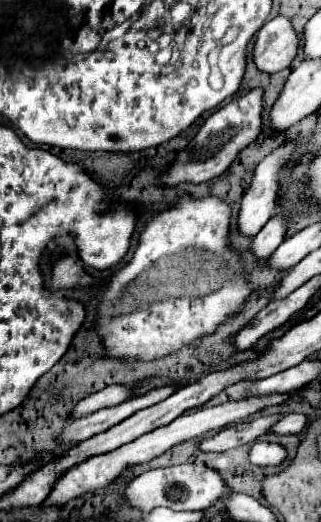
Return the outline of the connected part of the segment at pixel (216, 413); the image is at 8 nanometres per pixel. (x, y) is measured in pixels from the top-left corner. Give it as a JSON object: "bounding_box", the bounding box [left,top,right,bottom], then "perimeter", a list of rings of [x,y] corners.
{"bounding_box":[47,394,291,504],"perimeter":[[[273,394],[273,396],[267,396],[267,398],[249,398],[249,400],[239,400],[239,402],[227,402],[227,404],[221,404],[221,406],[215,406],[215,408],[201,408],[193,414],[183,414],[179,418],[175,418],[171,424],[167,426],[161,426],[161,428],[155,428],[143,436],[139,436],[137,440],[133,442],[127,442],[111,452],[105,452],[105,454],[99,454],[99,456],[91,456],[87,458],[85,462],[77,464],[75,468],[71,468],[67,474],[63,474],[59,478],[59,482],[53,486],[53,492],[49,494],[47,498],[47,504],[65,504],[67,500],[71,498],[77,498],[81,496],[83,492],[93,492],[97,488],[105,488],[109,486],[125,468],[133,466],[133,464],[141,464],[141,462],[147,462],[147,460],[153,460],[157,458],[159,454],[163,454],[165,450],[169,450],[171,446],[175,444],[181,444],[181,442],[187,442],[187,440],[195,440],[207,432],[215,432],[215,430],[221,430],[229,424],[235,424],[239,420],[243,420],[245,416],[249,414],[255,414],[257,410],[265,408],[265,406],[273,406],[273,404],[281,404],[289,398],[291,394]]]}

